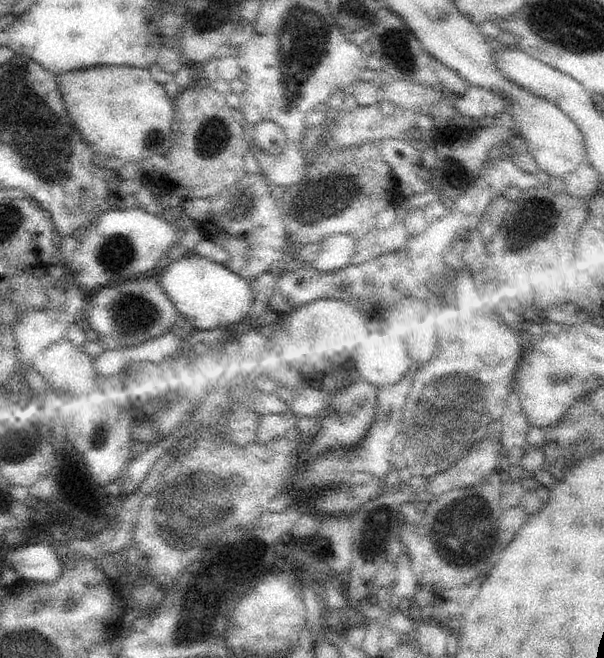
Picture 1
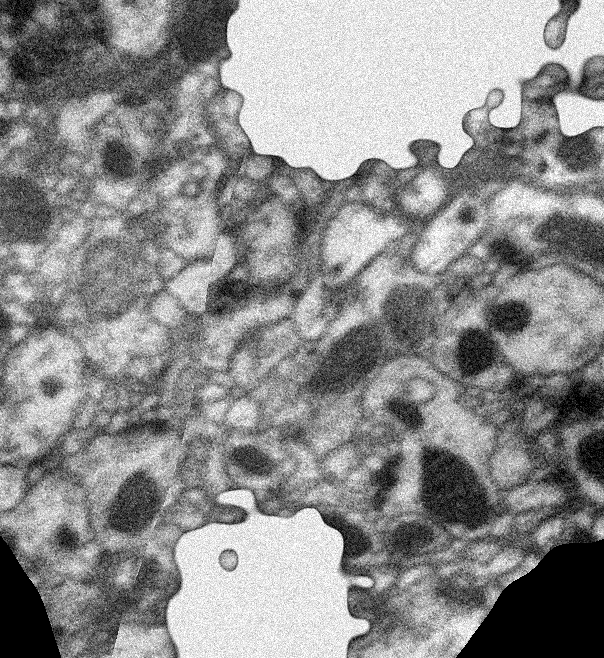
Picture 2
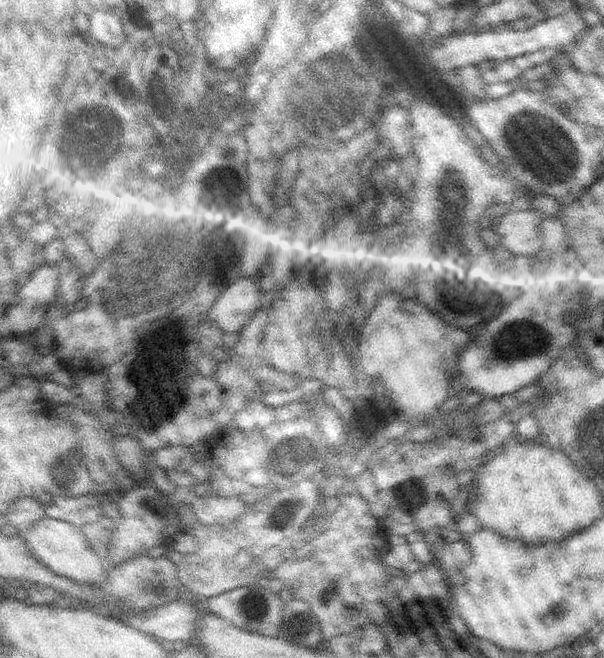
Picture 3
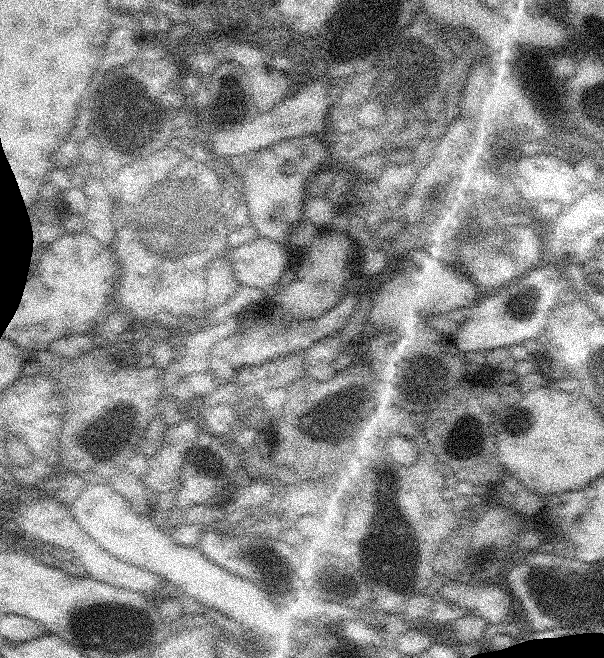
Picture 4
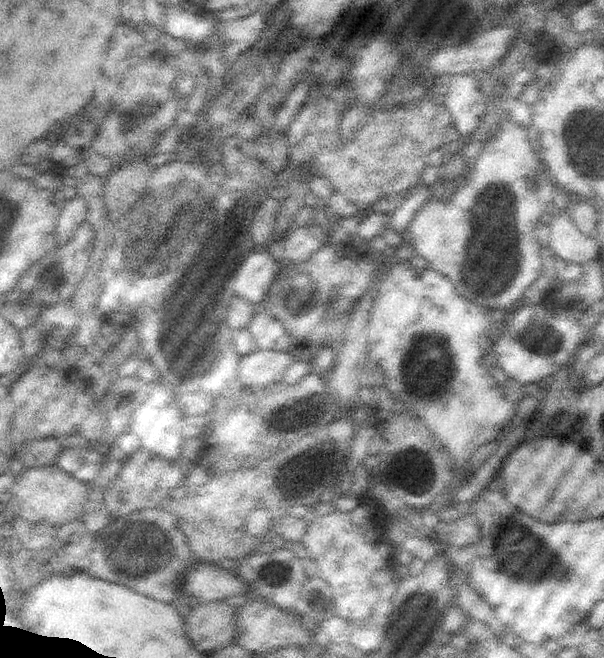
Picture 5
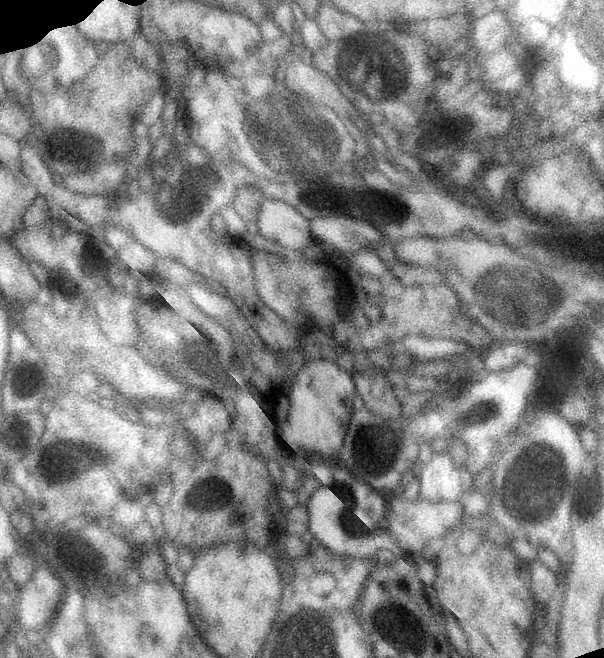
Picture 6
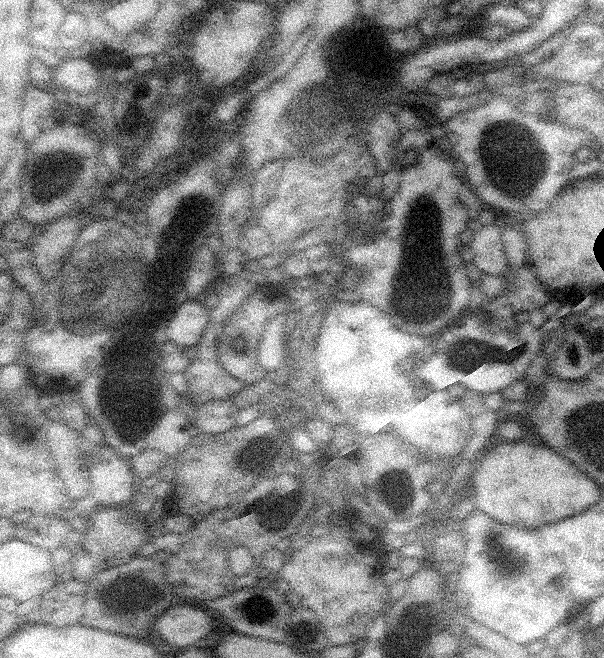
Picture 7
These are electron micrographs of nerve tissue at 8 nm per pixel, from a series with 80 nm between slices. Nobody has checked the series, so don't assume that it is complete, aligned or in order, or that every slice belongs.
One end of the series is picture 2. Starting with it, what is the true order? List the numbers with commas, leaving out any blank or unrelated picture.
2, 4, 1, 6, 3, 7, 5

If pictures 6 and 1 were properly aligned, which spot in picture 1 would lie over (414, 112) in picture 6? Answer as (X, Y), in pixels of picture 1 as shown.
(407, 541)

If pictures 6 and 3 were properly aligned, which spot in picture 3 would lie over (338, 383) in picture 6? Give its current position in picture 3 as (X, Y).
(383, 317)

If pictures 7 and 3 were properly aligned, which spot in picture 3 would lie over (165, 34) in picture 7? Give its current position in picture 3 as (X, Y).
(185, 7)

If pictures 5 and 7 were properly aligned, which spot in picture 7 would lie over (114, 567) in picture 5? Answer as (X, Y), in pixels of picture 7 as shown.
(102, 618)

